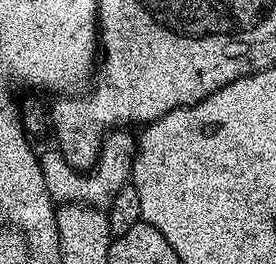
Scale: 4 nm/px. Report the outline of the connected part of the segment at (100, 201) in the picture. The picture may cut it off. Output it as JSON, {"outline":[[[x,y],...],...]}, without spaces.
{"outline":[[[116,128],[103,139],[99,160],[90,172],[80,172],[63,159],[58,148],[51,148],[38,155],[39,167],[43,170],[43,188],[49,192],[51,201],[56,204],[79,203],[82,206],[106,208],[111,205],[113,196],[121,192],[123,186],[131,182],[131,165],[135,163],[137,138],[127,128]]]}

